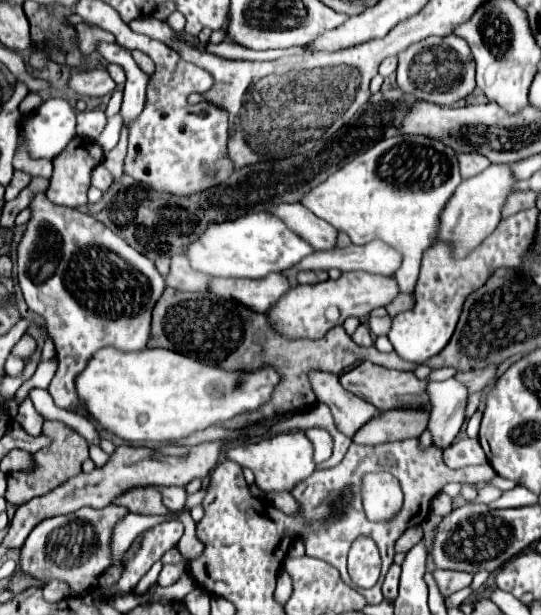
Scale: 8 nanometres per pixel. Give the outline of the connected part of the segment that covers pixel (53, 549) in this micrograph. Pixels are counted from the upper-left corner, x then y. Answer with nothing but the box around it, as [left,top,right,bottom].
[20,505,128,595]

